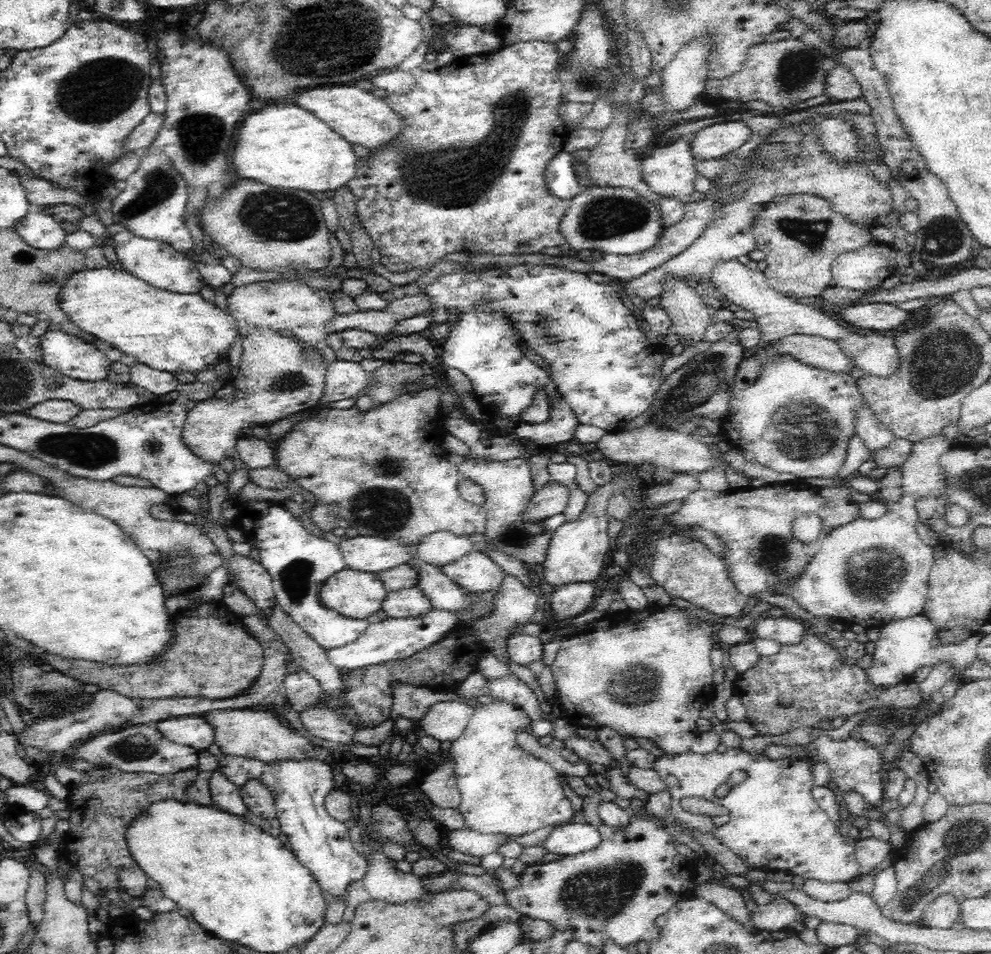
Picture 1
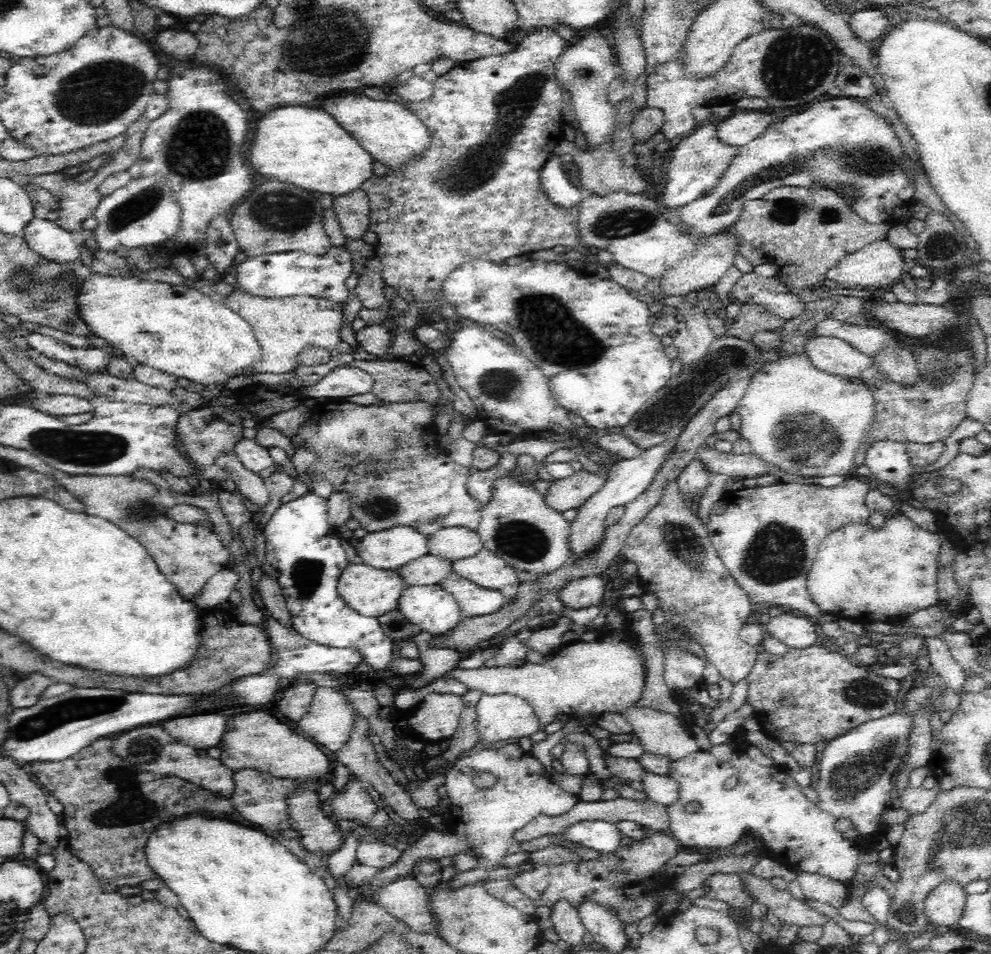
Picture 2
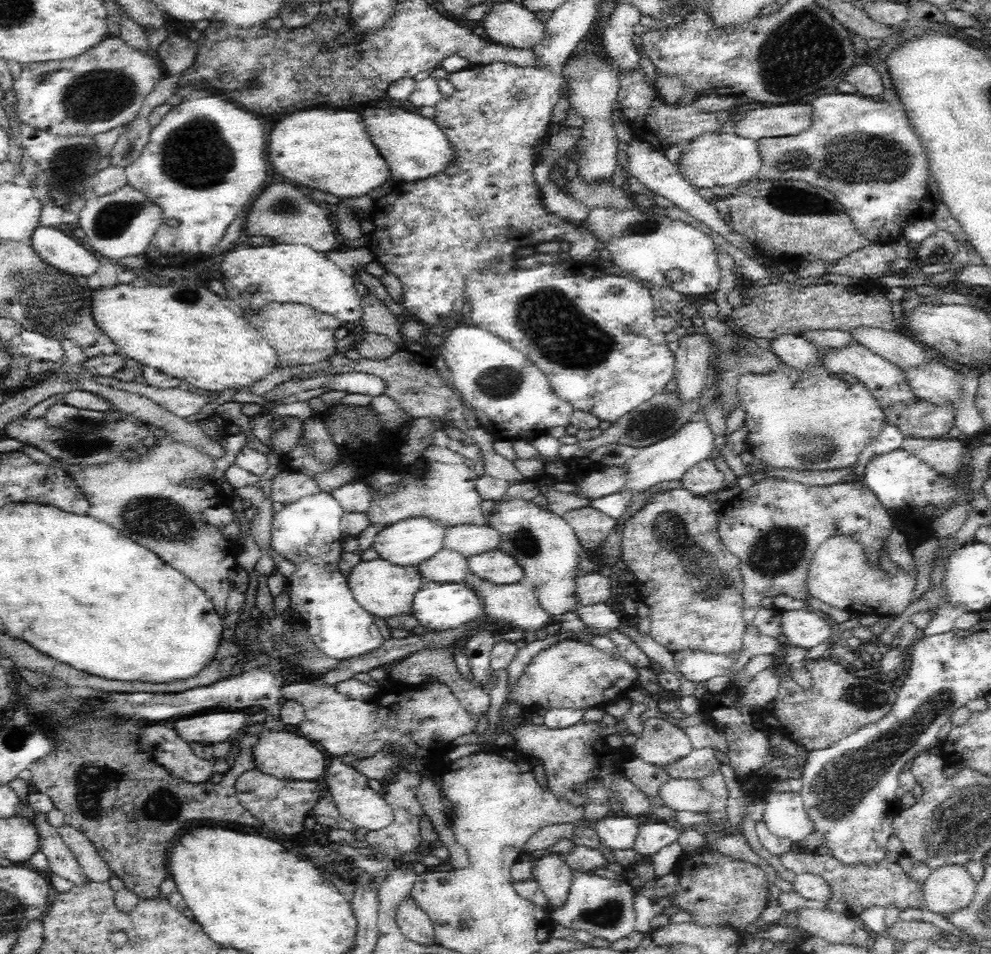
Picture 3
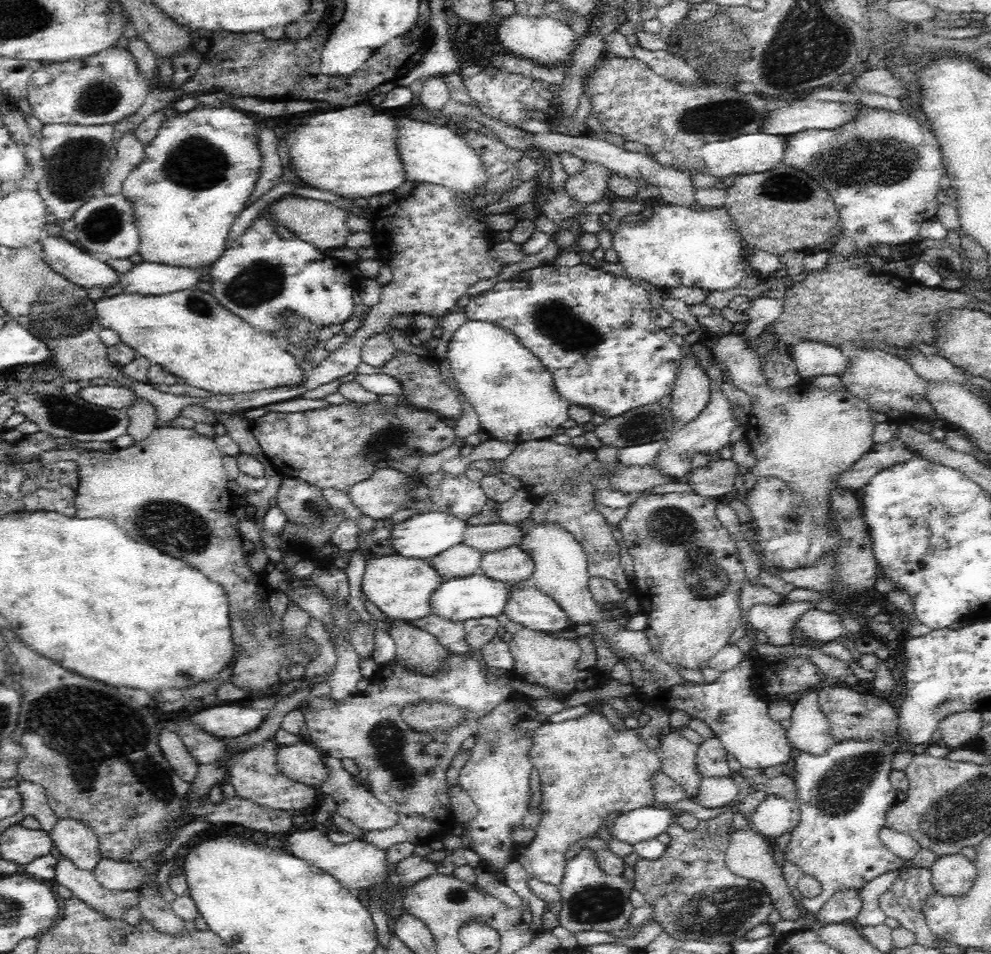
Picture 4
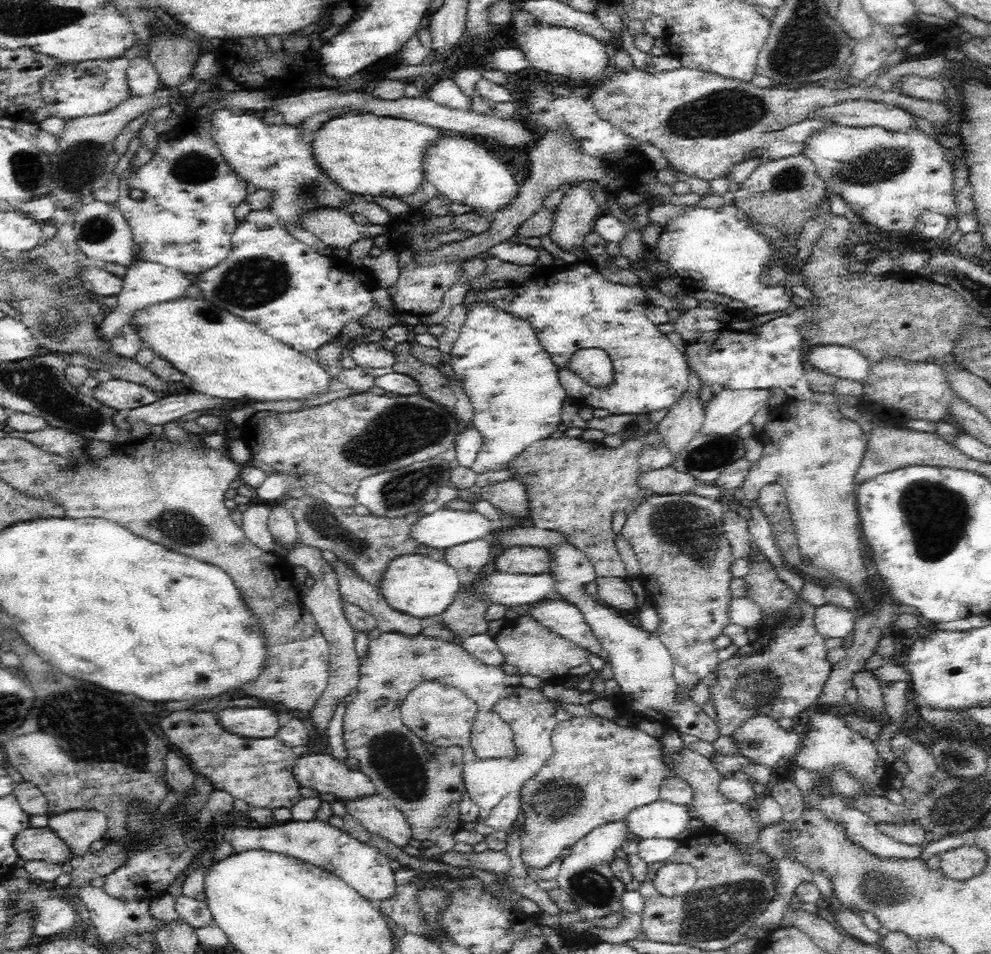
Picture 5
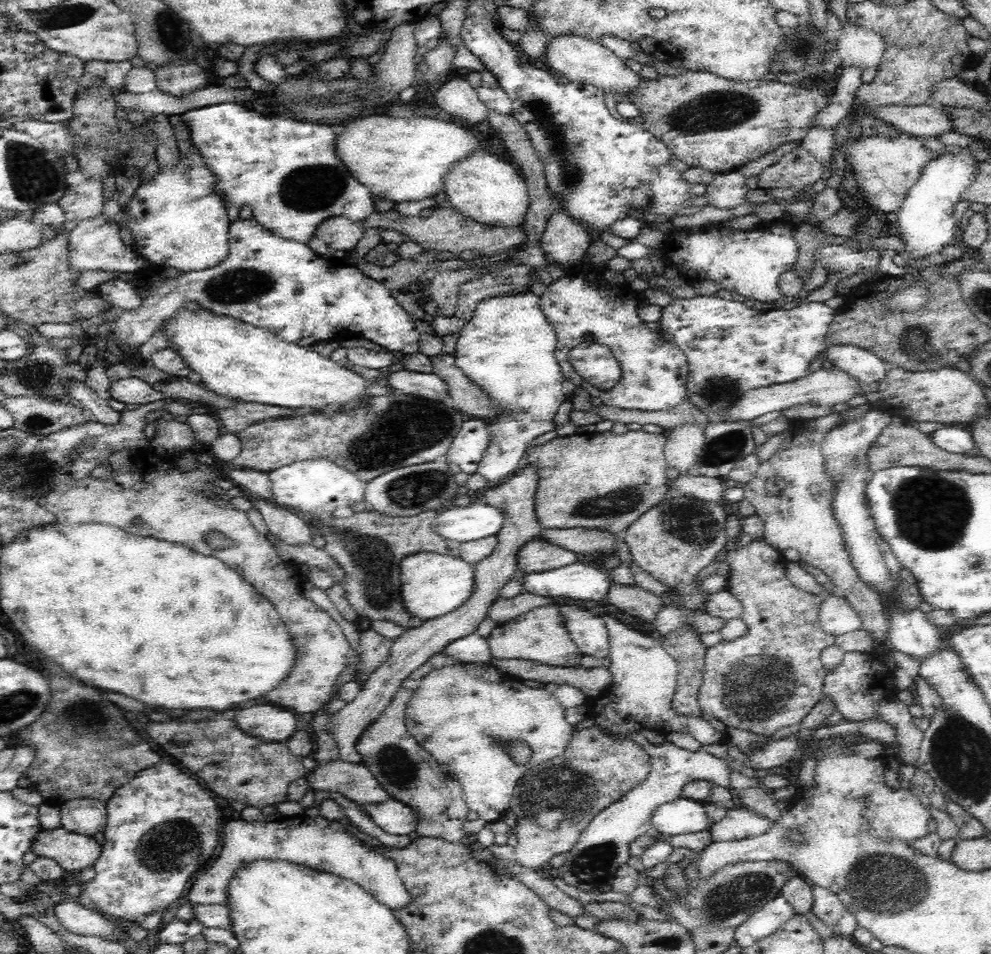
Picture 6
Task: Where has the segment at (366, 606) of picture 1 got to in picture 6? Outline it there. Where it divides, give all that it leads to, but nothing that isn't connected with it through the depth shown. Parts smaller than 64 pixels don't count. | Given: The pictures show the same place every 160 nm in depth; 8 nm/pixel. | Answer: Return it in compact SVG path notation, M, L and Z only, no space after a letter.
M419 552L405 556L399 564L399 596L406 612L423 621L452 612L470 598L474 590L474 564L466 564L461 558Z

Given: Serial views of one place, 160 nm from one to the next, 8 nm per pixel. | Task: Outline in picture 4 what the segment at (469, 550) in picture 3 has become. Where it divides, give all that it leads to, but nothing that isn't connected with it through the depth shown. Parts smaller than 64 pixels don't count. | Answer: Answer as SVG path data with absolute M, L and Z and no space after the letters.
M511 524L467 525L459 540L464 546L487 553L518 546L522 533Z

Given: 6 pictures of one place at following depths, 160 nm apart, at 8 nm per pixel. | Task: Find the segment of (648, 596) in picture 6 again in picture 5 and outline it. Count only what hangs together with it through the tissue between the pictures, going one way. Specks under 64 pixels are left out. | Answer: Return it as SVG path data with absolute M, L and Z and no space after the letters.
M597 577L598 601L620 610L636 610L637 596L627 584L626 577Z

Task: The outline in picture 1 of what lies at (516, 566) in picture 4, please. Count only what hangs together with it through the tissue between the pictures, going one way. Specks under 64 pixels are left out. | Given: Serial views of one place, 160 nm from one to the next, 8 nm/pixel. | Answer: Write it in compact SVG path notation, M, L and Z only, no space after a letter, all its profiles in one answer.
M468 551L458 560L439 567L446 578L466 592L484 593L499 588L504 570L480 551Z

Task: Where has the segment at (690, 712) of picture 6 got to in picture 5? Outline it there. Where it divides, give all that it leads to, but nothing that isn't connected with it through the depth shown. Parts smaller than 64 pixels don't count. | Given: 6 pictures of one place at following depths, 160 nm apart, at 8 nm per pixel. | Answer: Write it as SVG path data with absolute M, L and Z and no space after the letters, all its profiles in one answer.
M666 494L644 496L636 508L627 513L621 534L632 545L640 564L640 581L646 590L646 600L656 611L658 624L655 634L667 648L673 662L673 677L681 688L697 686L700 680L713 672L721 662L714 640L731 624L730 592L732 554L729 540L723 531L724 508L720 500L694 494Z

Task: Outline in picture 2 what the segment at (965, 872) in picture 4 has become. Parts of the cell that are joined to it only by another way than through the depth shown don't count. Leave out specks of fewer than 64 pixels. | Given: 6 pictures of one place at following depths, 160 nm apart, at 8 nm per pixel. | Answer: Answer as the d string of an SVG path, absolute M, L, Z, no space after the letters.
M943 883L926 898L924 912L935 928L956 927L964 912L967 895L956 883Z

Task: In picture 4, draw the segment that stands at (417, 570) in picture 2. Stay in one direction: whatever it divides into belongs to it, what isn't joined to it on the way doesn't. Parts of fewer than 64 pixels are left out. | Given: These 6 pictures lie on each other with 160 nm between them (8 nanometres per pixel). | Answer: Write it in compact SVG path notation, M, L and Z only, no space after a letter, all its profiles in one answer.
M458 543L426 561L439 578L447 581L476 574L480 568L481 556L482 552Z

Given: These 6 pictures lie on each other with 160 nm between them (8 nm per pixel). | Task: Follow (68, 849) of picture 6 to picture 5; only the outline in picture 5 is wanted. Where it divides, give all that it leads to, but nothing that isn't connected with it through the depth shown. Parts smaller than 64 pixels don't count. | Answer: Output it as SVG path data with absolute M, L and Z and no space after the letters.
M28 827L19 830L13 838L13 847L22 860L45 860L48 862L74 862L72 853L54 830Z

